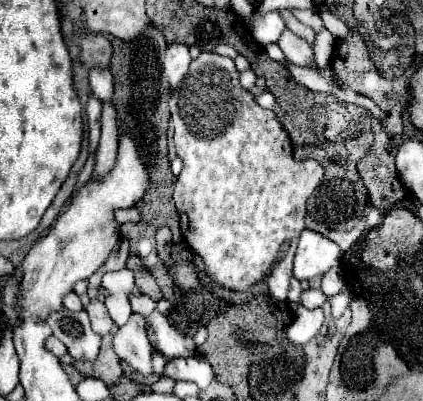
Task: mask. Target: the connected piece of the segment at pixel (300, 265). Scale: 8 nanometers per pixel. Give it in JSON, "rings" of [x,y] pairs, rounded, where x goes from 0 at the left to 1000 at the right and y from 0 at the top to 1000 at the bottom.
{"rings":[[[723,571],[709,586],[704,626],[695,641],[695,691],[704,701],[733,701],[742,691],[757,691],[804,656],[804,636],[809,626],[790,601]]]}

